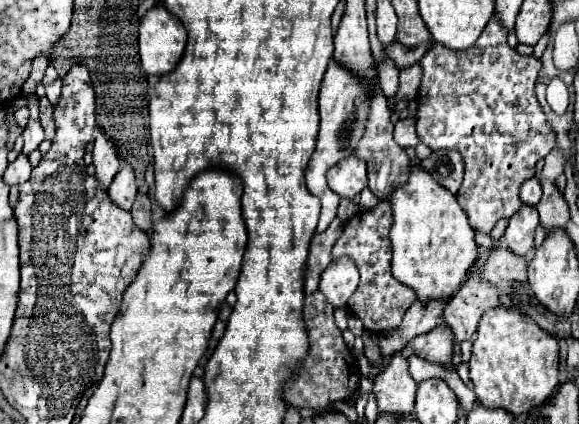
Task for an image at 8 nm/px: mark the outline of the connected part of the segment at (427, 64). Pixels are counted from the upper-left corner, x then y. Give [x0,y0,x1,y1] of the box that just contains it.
[416,19,554,233]

